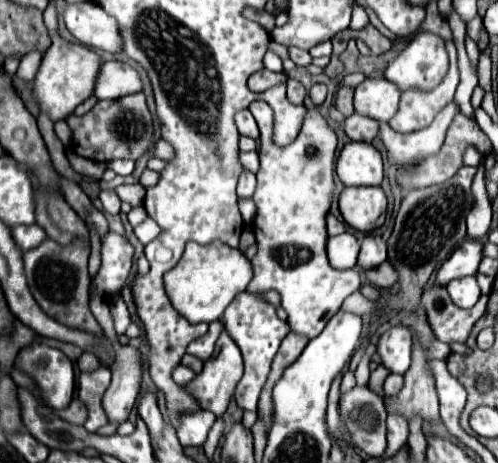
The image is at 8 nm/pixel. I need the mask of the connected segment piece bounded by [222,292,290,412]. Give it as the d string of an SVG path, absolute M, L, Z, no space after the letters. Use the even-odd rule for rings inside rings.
M250 292L238 294L232 300L230 308L226 308L222 320L224 320L226 330L230 332L230 336L238 344L238 348L242 352L242 358L244 358L244 376L238 382L234 398L236 398L236 402L242 410L256 412L258 396L260 396L262 384L266 382L266 376L270 372L272 358L278 352L280 342L284 340L284 336L290 332L290 326L288 326L288 322L284 322L276 316L276 308L272 304L264 302L260 294L250 294Z

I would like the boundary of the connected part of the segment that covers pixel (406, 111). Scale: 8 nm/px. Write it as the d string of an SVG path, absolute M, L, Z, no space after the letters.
M448 42L446 50L450 56L450 70L446 74L446 78L434 90L430 90L430 92L420 92L420 90L402 92L398 112L394 114L394 120L388 122L396 132L422 130L454 98L454 92L456 92L456 86L460 80L458 54L456 54L454 42Z

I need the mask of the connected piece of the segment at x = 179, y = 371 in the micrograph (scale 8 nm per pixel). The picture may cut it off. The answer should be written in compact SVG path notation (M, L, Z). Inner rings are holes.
M176 366L174 372L172 372L172 380L174 380L176 384L180 384L180 386L188 384L192 378L194 378L194 372L192 372L190 368L186 368L186 366Z

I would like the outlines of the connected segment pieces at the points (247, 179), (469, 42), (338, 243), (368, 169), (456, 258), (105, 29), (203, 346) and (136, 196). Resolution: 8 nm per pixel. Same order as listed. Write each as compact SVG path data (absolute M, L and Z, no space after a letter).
M244 170L238 180L238 198L252 198L254 190L256 190L256 176Z
M468 34L465 35L465 47L468 57L475 68L477 70L478 58L480 55L480 50L475 41L473 41Z
M350 232L328 238L326 254L328 254L330 264L338 270L354 268L356 260L358 260L358 252L360 252L360 244L358 244L356 236L352 236Z
M348 142L338 156L336 174L344 186L380 186L382 156L368 142Z
M464 240L462 246L440 266L436 272L436 286L446 286L454 278L464 278L478 272L478 264L482 260L482 242L480 240Z
M92 2L68 4L64 8L64 22L70 34L90 48L106 50L112 54L122 50L122 34L118 22Z
M212 322L208 332L202 338L196 338L194 342L188 344L186 352L196 356L196 358L200 358L202 362L206 362L214 352L214 344L216 344L216 340L220 336L220 330L222 330L222 322Z
M140 183L120 185L116 188L116 193L122 198L122 202L130 202L132 206L139 206L144 200L145 188Z

